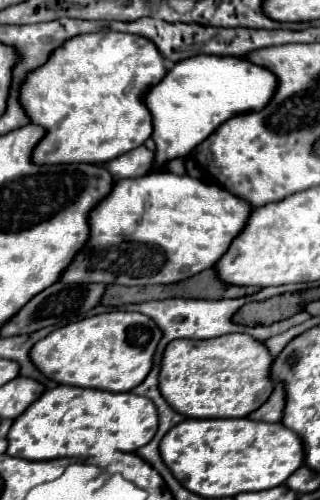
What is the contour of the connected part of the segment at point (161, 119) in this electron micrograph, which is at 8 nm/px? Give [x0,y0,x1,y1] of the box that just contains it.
[147,55,279,163]

